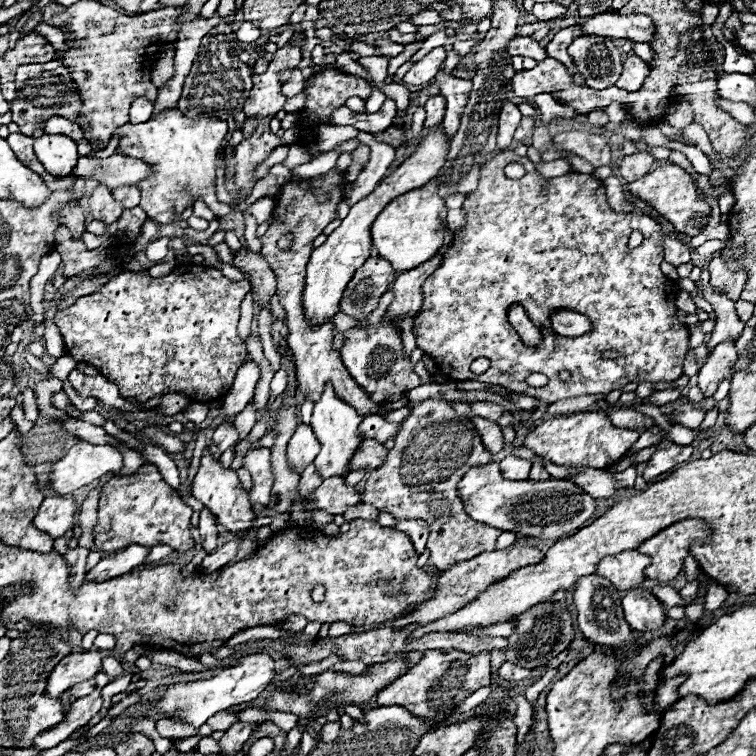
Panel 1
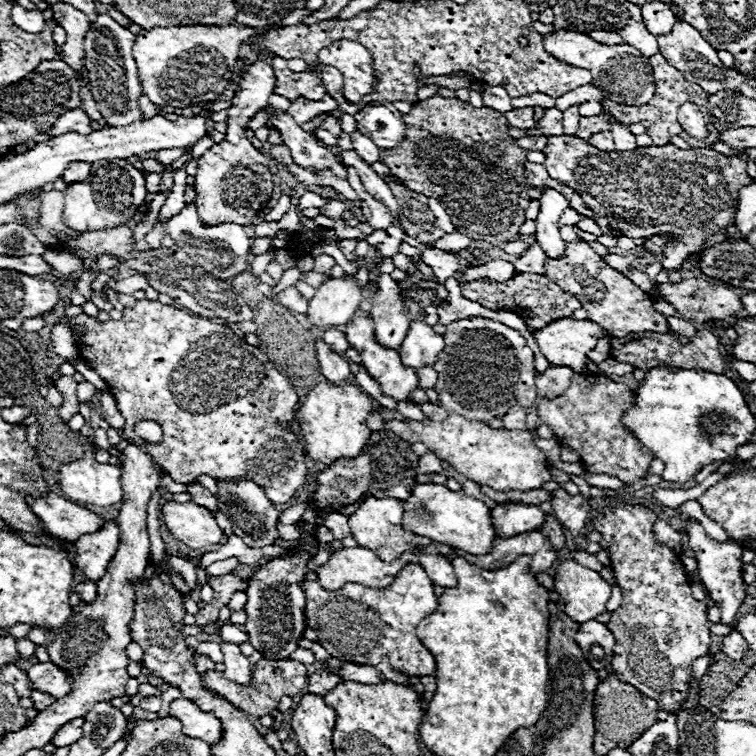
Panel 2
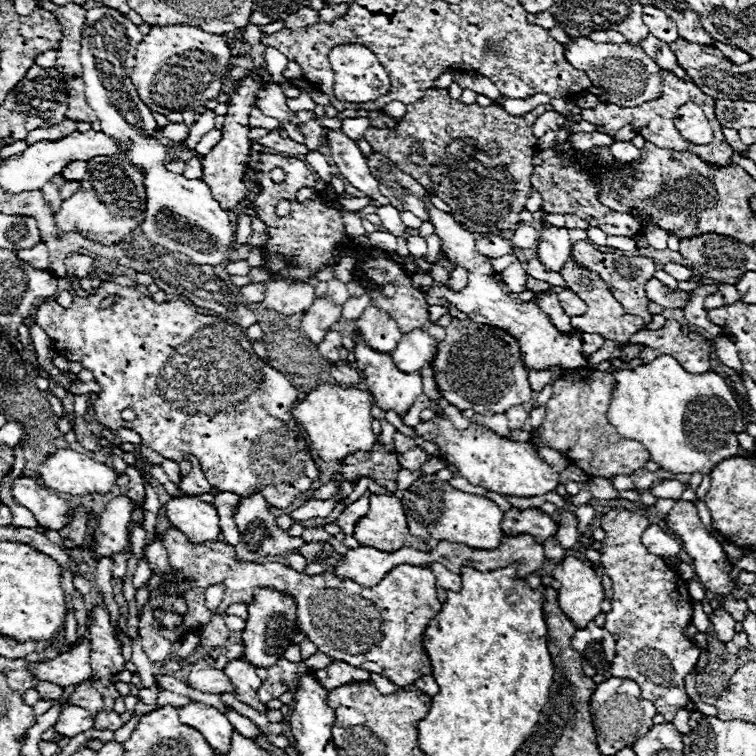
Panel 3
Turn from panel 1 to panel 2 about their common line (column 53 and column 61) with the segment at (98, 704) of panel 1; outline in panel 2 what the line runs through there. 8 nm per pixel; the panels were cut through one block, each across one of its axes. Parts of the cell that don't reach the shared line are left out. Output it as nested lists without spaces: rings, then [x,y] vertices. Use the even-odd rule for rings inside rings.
[[[76,718],[76,722],[68,722],[68,726],[62,726],[56,732],[56,738],[52,738],[52,744],[62,748],[62,746],[70,746],[72,742],[80,740],[82,738],[82,724],[84,724],[84,718]]]

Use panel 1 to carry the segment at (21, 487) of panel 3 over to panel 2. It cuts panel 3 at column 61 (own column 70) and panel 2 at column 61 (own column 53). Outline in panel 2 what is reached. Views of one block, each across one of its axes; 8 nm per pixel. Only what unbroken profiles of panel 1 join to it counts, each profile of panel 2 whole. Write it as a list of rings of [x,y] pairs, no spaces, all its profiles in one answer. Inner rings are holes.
[[[54,492],[48,498],[40,500],[28,498],[28,504],[32,504],[34,514],[42,520],[44,528],[50,534],[72,542],[76,542],[82,534],[98,532],[106,522],[106,518],[100,518],[88,508],[78,506]]]

